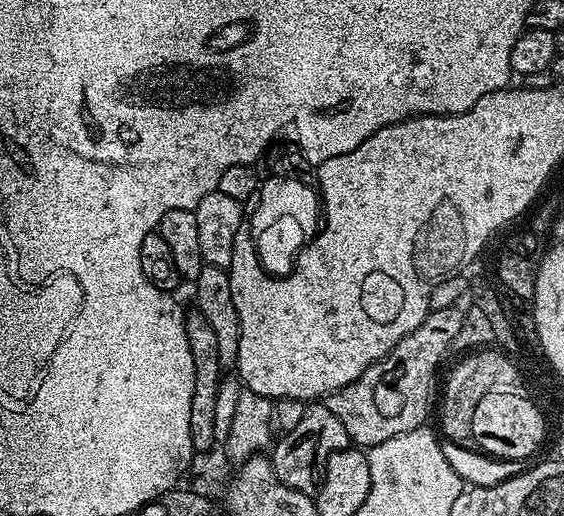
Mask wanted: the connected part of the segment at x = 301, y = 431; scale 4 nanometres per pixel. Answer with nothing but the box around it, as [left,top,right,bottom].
[272,403,352,495]

